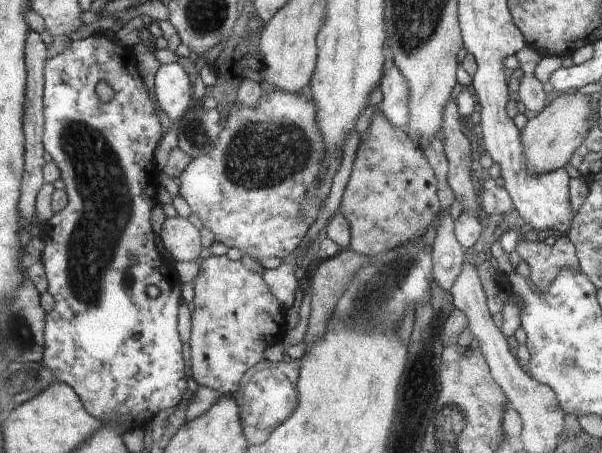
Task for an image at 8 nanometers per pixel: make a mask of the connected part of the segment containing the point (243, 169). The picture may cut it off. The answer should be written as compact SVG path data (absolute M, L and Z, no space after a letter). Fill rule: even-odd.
M281 89L272 92L269 91L268 93L264 92L252 107L241 104L241 102L237 102L233 106L230 110L227 124L221 129L213 148L202 157L192 159L183 169L183 172L179 176L181 181L179 196L187 202L187 206L189 206L191 212L199 216L204 226L213 232L217 242L225 244L227 248L237 248L237 250L241 251L241 254L247 254L247 256L251 256L254 260L275 256L275 258L280 258L282 261L294 253L294 250L302 243L309 227L319 218L319 214L325 208L325 196L327 196L327 192L331 188L331 180L335 178L335 172L339 170L340 157L339 153L331 153L328 165L326 165L324 161L327 154L327 142L324 141L324 136L318 127L316 104L311 99L307 99L302 93L290 93Z

